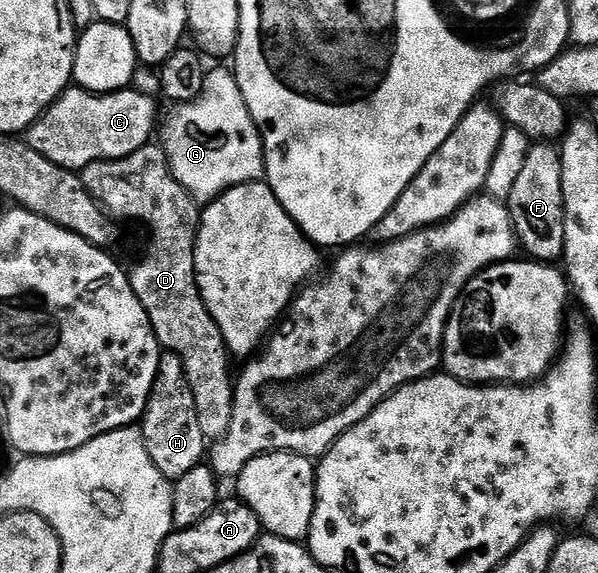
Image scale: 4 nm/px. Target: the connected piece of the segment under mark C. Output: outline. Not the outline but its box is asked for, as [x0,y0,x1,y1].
[25,85,156,172]

